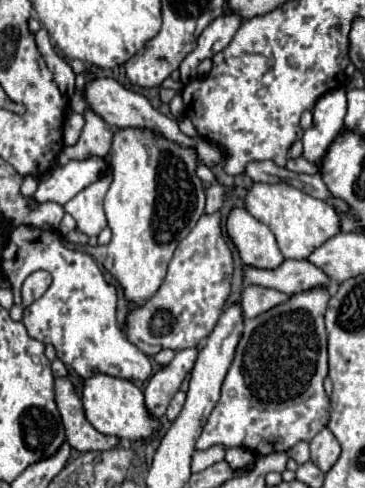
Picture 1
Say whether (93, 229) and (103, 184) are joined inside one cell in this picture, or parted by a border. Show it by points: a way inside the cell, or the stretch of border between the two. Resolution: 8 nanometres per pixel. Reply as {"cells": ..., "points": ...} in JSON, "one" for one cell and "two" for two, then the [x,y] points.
{"cells":"one","points":[[91,205]]}

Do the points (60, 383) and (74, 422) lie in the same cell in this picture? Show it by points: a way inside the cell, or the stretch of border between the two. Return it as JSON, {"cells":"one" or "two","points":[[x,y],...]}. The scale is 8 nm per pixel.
{"cells":"one","points":[[65,404]]}

